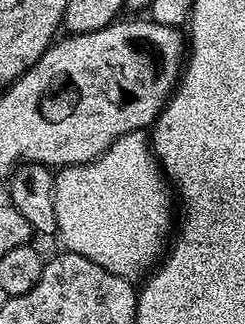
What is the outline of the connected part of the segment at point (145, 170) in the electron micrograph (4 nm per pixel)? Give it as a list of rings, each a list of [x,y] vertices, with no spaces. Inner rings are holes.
[[[143,130],[131,131],[118,137],[118,141],[97,159],[63,168],[56,175],[54,213],[58,217],[56,235],[64,242],[64,251],[78,253],[86,257],[86,261],[94,261],[94,265],[102,265],[102,269],[123,279],[136,281],[151,272],[170,243],[170,232],[174,227],[174,195],[169,180],[152,154],[149,136]]]

